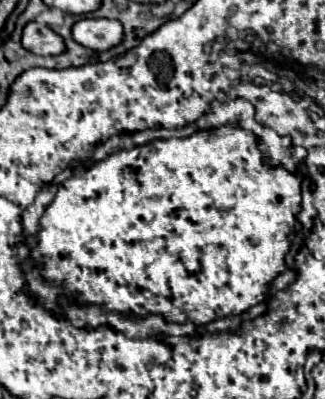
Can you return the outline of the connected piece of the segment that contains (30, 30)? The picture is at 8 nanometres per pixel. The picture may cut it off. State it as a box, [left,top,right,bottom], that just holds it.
[22,21,64,55]

